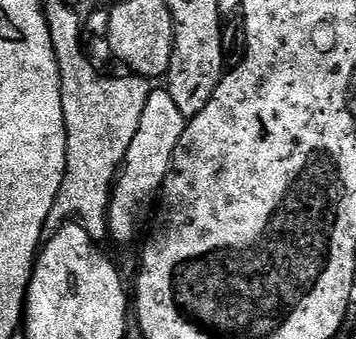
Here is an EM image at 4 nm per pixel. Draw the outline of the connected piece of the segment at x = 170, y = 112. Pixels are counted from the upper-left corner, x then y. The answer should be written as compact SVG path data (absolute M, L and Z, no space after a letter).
M164 89L151 90L148 101L144 101L144 114L140 117L140 125L136 128L136 137L132 137L132 145L128 145L126 160L114 181L114 190L110 193L111 240L118 243L130 243L134 239L134 230L138 227L138 214L145 207L153 208L159 198L162 186L170 172L170 166L176 153L176 145L180 145L180 137L184 137L184 129L188 117L180 113L180 109L172 102L172 93Z

